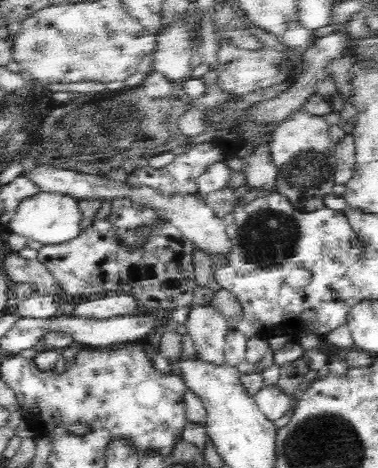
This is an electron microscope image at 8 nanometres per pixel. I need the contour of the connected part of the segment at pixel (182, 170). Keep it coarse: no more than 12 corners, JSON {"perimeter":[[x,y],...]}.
{"perimeter":[[192,145],[164,168],[134,171],[128,184],[170,194],[198,194],[196,178],[226,154]]}

